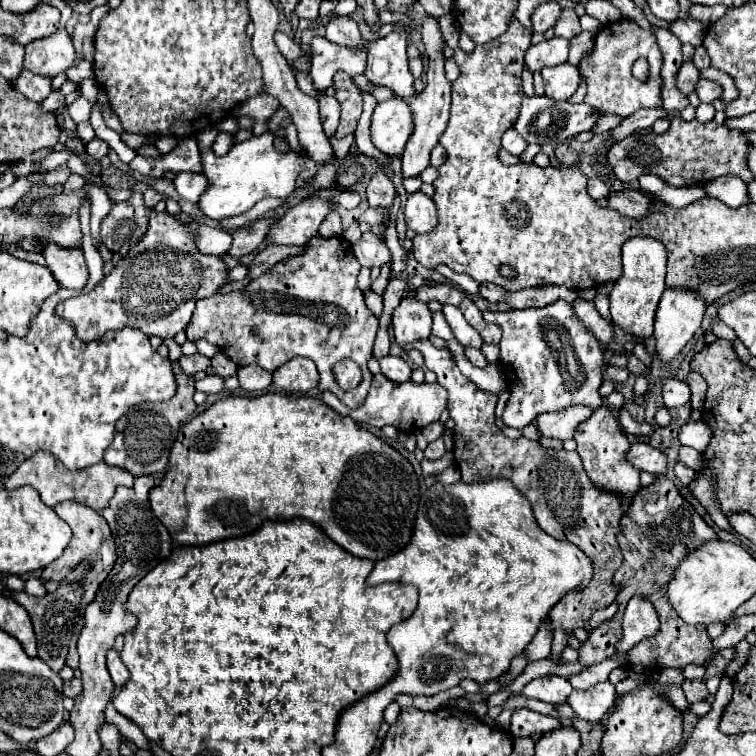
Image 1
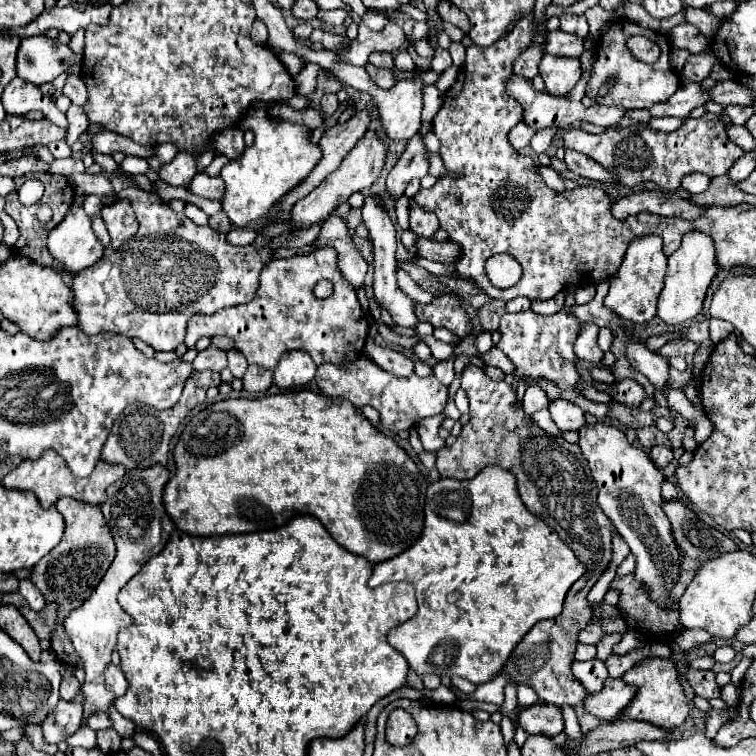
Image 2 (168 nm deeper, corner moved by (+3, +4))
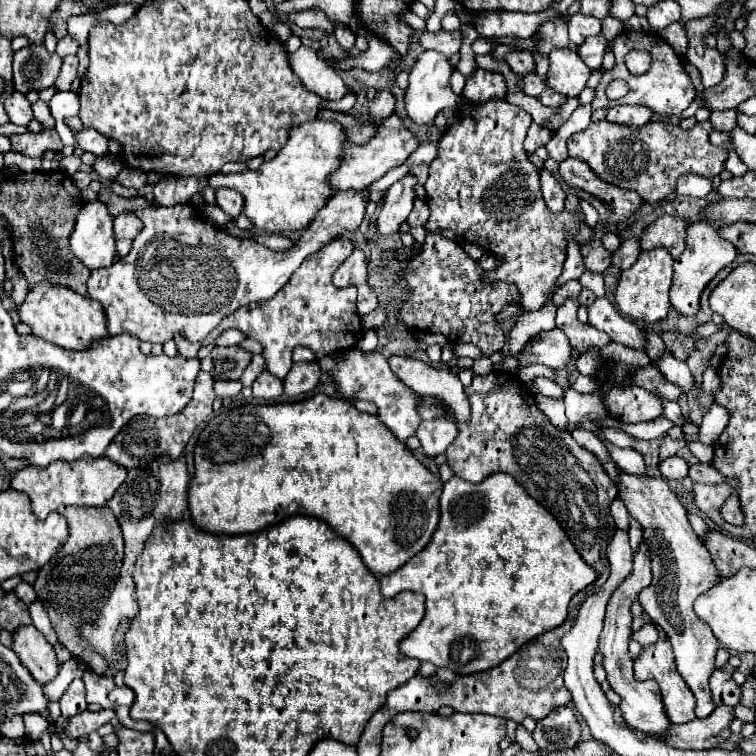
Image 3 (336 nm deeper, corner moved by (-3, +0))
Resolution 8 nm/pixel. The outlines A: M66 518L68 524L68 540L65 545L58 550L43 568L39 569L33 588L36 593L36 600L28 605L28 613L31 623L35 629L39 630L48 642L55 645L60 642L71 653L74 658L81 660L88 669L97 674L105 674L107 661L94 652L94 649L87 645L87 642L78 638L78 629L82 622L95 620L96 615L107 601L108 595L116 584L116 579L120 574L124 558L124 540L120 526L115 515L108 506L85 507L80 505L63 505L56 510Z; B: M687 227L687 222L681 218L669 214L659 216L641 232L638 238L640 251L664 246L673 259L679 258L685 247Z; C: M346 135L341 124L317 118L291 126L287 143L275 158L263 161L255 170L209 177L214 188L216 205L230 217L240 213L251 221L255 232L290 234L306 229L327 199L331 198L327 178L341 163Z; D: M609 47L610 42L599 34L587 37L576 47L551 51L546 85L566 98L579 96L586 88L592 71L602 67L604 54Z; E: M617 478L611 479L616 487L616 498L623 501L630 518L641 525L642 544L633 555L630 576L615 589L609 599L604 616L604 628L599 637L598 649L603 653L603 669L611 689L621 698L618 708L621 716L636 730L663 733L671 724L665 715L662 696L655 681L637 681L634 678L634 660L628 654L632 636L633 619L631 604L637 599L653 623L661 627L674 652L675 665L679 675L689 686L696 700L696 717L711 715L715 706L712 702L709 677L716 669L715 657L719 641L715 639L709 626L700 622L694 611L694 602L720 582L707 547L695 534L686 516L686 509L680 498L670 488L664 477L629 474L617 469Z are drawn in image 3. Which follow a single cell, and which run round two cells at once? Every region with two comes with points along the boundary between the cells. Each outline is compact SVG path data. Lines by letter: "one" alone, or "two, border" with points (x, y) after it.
A: two, border (36, 599), (42, 603), (58, 640)
B: one
C: two, border (214, 189), (219, 186), (234, 189), (243, 198), (242, 212)
D: two, border (575, 47), (576, 53), (591, 71)
E: two, border (642, 543), (645, 545), (650, 560), (651, 580), (650, 584), (638, 593), (637, 599)

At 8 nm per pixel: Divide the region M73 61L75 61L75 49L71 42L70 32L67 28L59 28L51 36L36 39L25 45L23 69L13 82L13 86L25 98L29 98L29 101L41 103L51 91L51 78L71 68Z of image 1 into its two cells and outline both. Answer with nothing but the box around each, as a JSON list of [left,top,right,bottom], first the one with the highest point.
[[23,28,75,77],[13,69,52,102]]

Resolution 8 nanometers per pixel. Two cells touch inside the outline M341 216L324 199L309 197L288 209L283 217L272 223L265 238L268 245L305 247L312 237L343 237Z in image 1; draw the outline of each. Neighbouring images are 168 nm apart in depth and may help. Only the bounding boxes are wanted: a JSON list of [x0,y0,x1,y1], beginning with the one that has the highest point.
[[265,197,333,247],[318,207,345,238]]

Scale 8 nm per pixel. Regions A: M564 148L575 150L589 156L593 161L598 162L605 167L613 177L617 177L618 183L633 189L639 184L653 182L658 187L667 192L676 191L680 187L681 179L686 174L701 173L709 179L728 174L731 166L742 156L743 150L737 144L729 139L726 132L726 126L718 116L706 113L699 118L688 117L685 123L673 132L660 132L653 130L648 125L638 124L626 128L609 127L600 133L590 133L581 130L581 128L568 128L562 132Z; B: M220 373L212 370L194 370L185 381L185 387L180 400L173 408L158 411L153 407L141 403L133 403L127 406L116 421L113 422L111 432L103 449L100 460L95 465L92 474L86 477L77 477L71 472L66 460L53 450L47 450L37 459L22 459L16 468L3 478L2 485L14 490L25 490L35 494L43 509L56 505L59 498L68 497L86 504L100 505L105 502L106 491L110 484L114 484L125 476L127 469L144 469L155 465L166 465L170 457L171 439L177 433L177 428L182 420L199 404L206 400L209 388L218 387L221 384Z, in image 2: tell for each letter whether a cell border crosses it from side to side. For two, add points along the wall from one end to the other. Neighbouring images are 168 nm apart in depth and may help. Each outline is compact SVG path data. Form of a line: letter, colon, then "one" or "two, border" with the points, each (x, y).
A: one
B: two, border (100, 459), (110, 463), (120, 463), (126, 469)

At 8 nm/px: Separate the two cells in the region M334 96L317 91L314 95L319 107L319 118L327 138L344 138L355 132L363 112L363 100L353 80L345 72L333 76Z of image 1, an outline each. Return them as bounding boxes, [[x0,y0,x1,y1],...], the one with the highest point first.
[[333,72,363,139],[314,91,341,138]]

